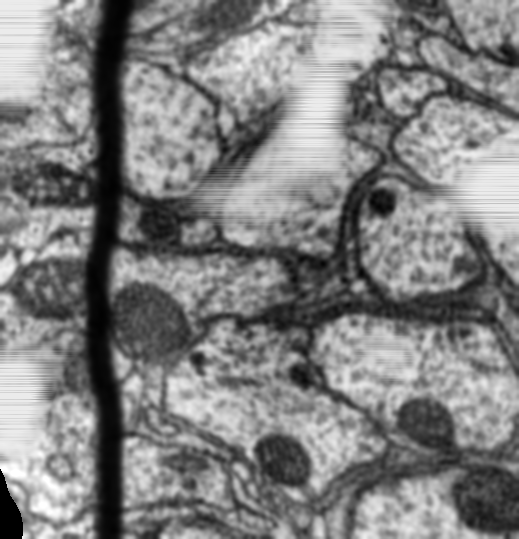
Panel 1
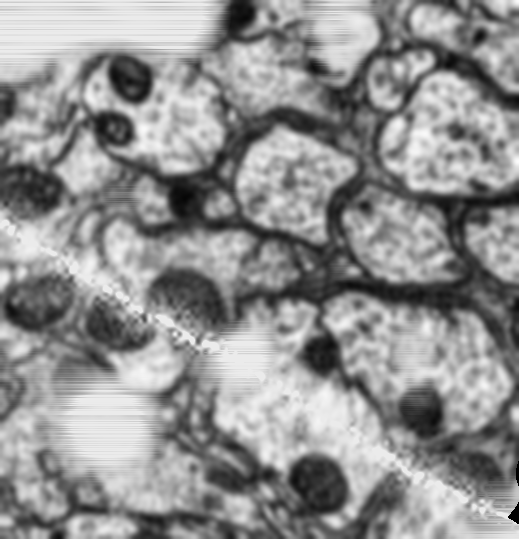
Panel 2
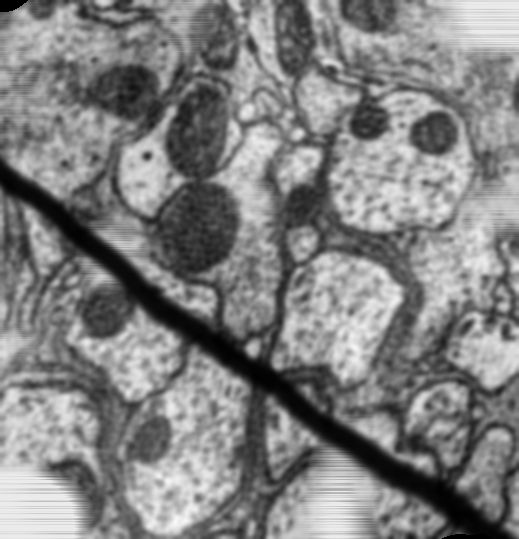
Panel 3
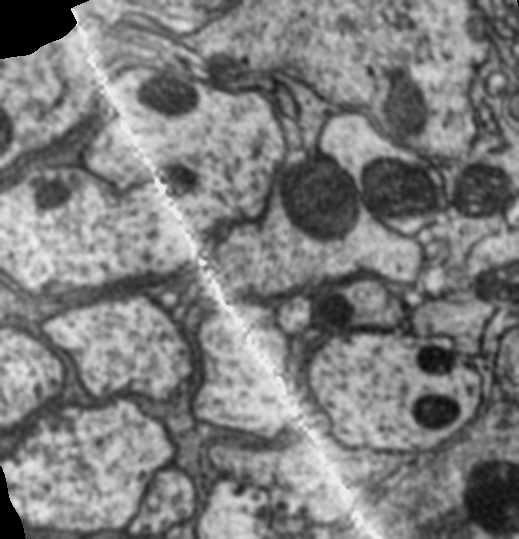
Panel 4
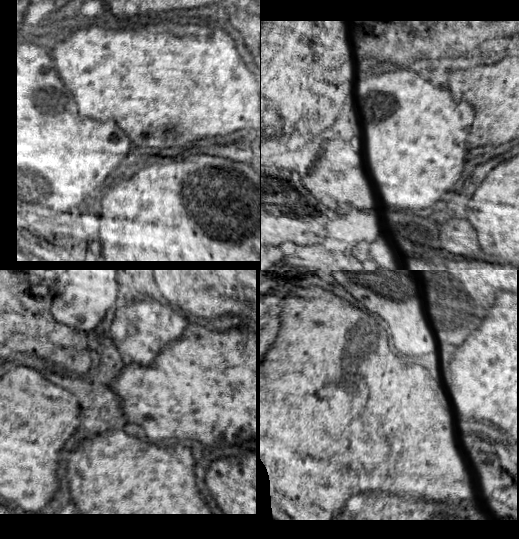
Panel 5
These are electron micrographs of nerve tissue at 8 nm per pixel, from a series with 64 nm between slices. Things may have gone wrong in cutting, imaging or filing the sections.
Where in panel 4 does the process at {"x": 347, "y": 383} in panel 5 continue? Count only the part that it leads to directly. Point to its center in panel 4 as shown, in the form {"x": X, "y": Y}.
{"x": 342, "y": 40}

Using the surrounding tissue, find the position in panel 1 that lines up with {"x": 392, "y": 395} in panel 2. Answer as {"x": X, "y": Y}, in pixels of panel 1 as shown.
{"x": 384, "y": 406}

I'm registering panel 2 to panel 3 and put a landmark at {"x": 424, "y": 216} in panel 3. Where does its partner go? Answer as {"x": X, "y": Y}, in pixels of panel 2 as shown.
{"x": 210, "y": 98}

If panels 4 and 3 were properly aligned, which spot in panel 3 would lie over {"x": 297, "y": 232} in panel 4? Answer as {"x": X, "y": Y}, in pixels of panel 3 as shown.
{"x": 232, "y": 249}

